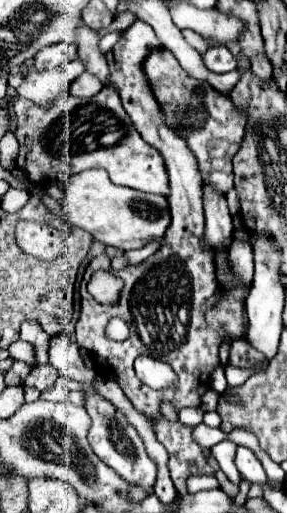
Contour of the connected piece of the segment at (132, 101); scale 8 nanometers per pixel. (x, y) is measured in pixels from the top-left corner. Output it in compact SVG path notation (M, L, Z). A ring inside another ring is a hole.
M135 21L129 29L119 33L119 41L109 49L107 61L111 67L111 81L117 87L123 107L131 121L135 123L135 129L141 133L141 137L151 143L153 147L159 149L159 153L165 159L165 167L169 173L169 185L171 185L171 195L167 197L169 209L171 209L171 227L167 229L167 241L165 245L151 257L147 257L139 265L129 265L121 271L115 271L117 277L123 277L125 287L123 295L117 305L101 305L97 303L89 293L87 293L87 281L97 269L113 271L109 257L103 253L95 259L85 269L83 281L81 281L81 315L77 321L77 343L79 347L85 347L97 365L99 371L99 357L105 357L105 369L115 377L123 393L131 399L131 403L145 415L145 417L157 417L153 423L155 435L159 443L163 443L169 451L169 471L171 479L175 483L175 489L179 495L185 495L185 479L191 475L191 465L195 463L205 475L213 475L213 469L205 461L207 449L201 449L193 437L191 437L191 427L183 423L171 423L159 413L161 401L169 399L175 403L175 407L195 407L199 405L199 389L203 387L203 377L205 385L209 379L209 373L215 371L219 365L219 355L217 349L221 345L223 333L213 331L207 327L205 321L205 311L207 307L213 307L219 301L219 283L215 277L215 265L213 265L213 255L211 247L203 243L203 201L201 201L201 187L203 181L199 179L199 169L195 163L195 155L191 155L191 149L187 147L187 141L181 135L175 135L165 125L163 113L159 111L159 103L151 91L151 85L147 83L147 75L143 75L143 59L159 49L161 43L151 29L151 25L143 21ZM113 309L119 309L117 313L127 319L131 325L131 335L123 343L119 341L109 341L105 335L105 325L113 313ZM137 325L145 325L147 329L147 339L143 339L141 329ZM139 355L151 355L159 361L165 361L173 367L173 371L179 377L179 387L171 391L153 391L151 387L143 385L135 371L133 371L133 361Z

